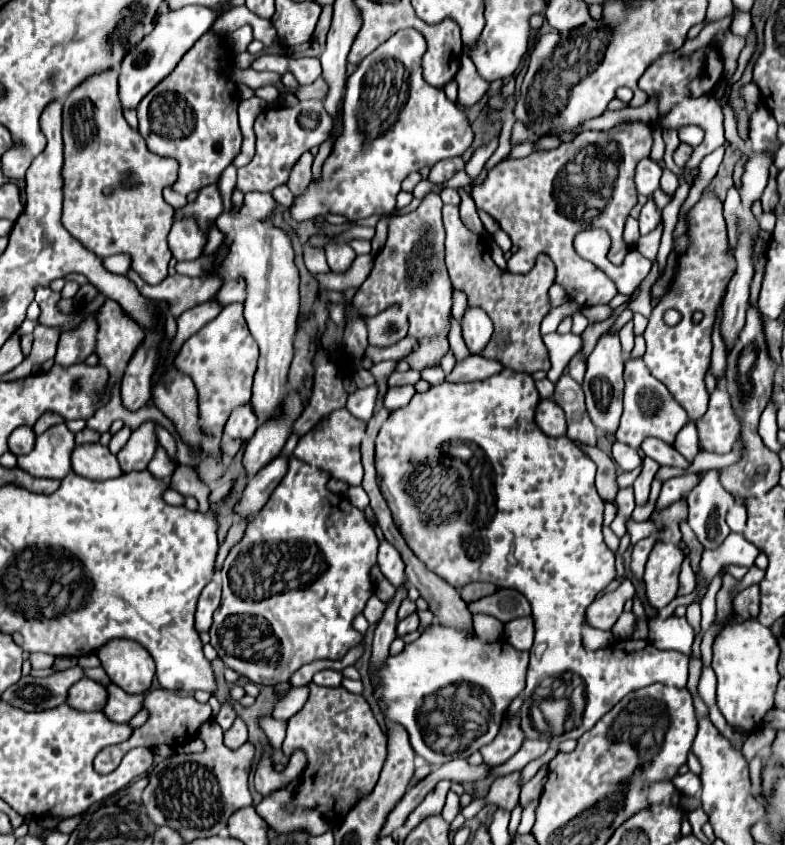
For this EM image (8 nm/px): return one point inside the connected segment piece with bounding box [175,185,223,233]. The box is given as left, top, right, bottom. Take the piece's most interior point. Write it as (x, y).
(207, 207)

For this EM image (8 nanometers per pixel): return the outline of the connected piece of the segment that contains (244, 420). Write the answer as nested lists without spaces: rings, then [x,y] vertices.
[[[245,405],[243,409],[235,409],[225,425],[225,433],[231,437],[231,439],[241,439],[243,443],[247,443],[255,429],[257,429],[257,417],[251,409],[251,405]]]

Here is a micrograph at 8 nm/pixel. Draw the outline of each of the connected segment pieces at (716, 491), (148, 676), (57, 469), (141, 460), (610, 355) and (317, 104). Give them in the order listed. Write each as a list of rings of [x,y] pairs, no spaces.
[[[719,471],[705,473],[701,483],[689,493],[689,525],[705,549],[715,549],[731,533],[725,515],[737,499],[723,489]]]
[[[111,639],[95,653],[111,683],[119,685],[127,693],[145,693],[151,687],[155,661],[137,641]]]
[[[65,423],[47,429],[37,437],[35,449],[29,455],[17,457],[17,467],[33,477],[63,479],[71,471],[69,453],[75,447],[75,435]]]
[[[147,421],[131,433],[131,439],[127,441],[127,445],[117,453],[121,471],[123,473],[145,471],[149,461],[155,455],[155,449],[157,449],[155,421]]]
[[[601,335],[599,343],[595,345],[589,361],[587,361],[587,373],[585,373],[585,383],[583,383],[583,391],[585,391],[585,403],[587,403],[587,411],[589,417],[593,421],[593,425],[609,435],[615,433],[615,429],[619,427],[619,417],[623,411],[623,357],[621,357],[621,343],[617,335]]]
[[[301,101],[295,107],[267,107],[255,119],[255,157],[249,165],[237,169],[237,189],[271,193],[275,187],[285,185],[289,167],[311,147],[319,147],[333,129],[333,117],[325,111],[321,101]]]

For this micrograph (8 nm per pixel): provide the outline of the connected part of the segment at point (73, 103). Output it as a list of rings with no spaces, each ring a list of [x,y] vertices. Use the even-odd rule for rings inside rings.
[[[105,69],[93,77],[87,77],[81,85],[77,85],[69,99],[65,99],[63,109],[63,143],[65,143],[65,161],[63,161],[63,227],[89,251],[97,257],[109,257],[117,253],[127,253],[131,257],[131,271],[139,273],[139,277],[157,285],[167,277],[167,265],[171,261],[171,253],[167,247],[167,235],[173,223],[175,209],[163,199],[163,189],[177,179],[177,161],[169,157],[159,157],[151,153],[145,145],[145,139],[133,131],[119,105],[117,97],[117,69]],[[131,171],[135,175],[135,187],[119,187],[121,175]],[[105,187],[113,187],[115,193],[103,195]]]

